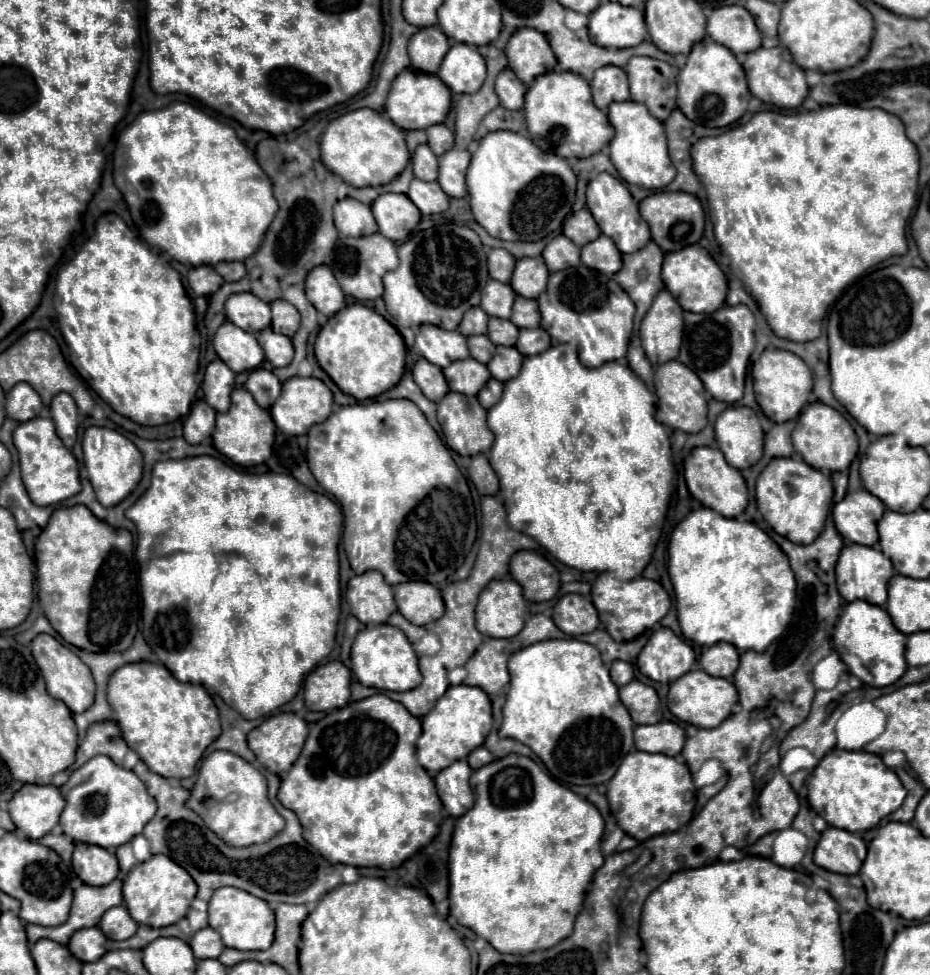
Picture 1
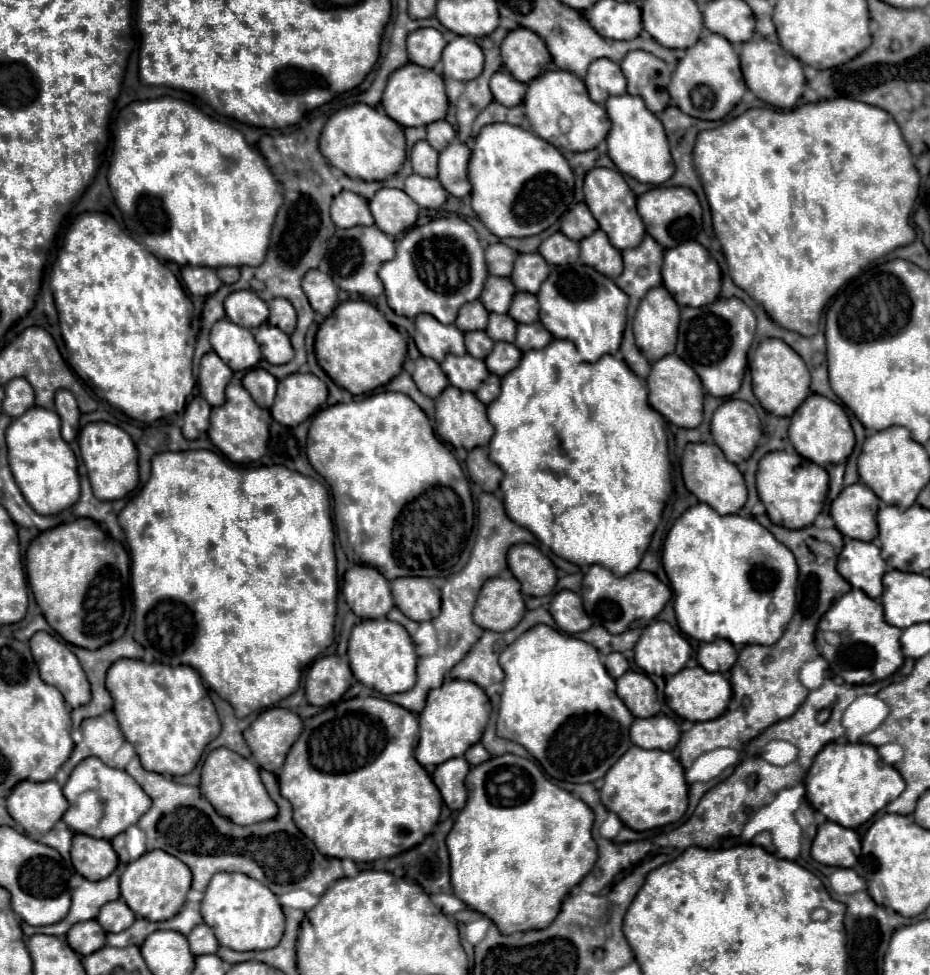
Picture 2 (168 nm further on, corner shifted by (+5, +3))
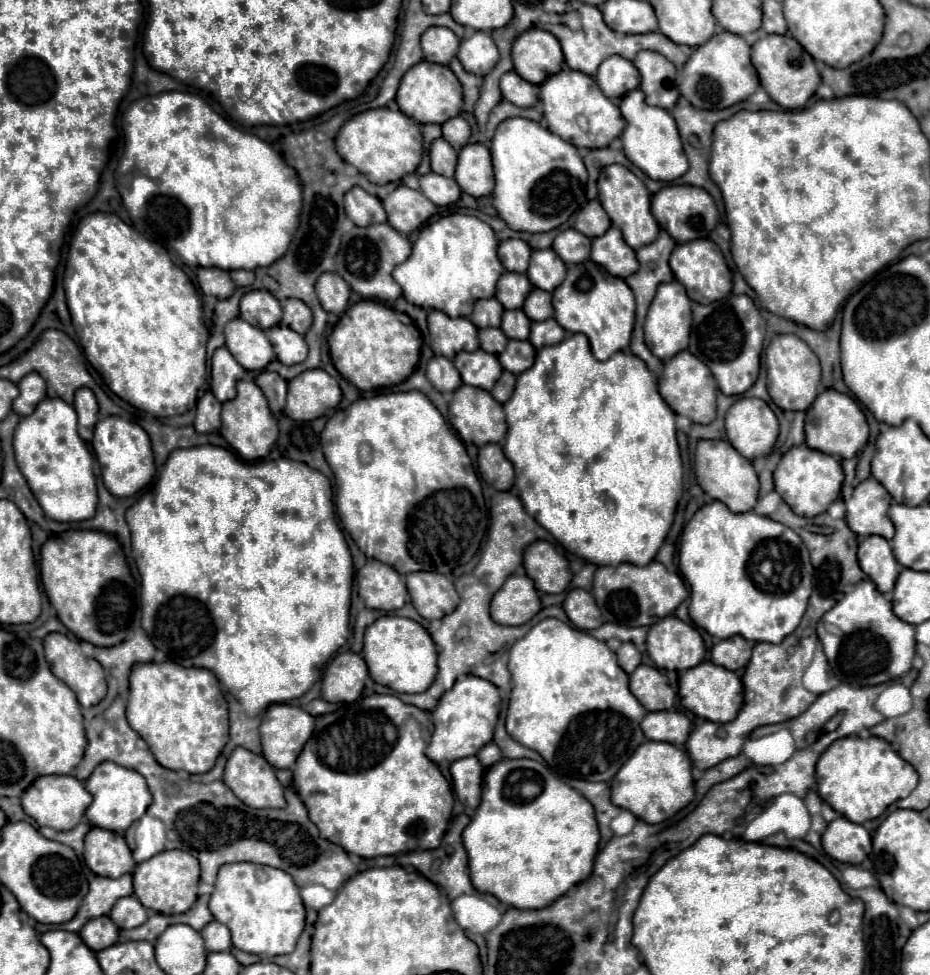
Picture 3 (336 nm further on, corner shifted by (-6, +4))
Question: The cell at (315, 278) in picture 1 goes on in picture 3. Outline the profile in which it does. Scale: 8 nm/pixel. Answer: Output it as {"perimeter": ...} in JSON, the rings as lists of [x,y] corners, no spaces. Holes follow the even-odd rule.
{"perimeter":[[[325,272],[317,278],[315,292],[321,300],[321,306],[327,312],[341,316],[347,308],[351,288],[349,288],[349,284],[345,284],[345,280],[341,280],[341,276],[337,276],[333,272]]]}

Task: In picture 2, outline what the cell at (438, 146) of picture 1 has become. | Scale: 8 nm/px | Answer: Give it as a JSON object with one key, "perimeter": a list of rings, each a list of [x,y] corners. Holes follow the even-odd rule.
{"perimeter":[[[434,121],[434,125],[428,125],[428,137],[426,141],[436,149],[442,151],[446,149],[448,143],[452,143],[456,139],[456,131],[448,121]]]}

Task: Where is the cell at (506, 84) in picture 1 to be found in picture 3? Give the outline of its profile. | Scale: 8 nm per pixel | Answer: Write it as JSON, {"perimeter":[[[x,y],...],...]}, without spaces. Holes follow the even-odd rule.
{"perimeter":[[[507,72],[505,76],[501,76],[501,94],[505,100],[521,108],[529,108],[537,102],[537,86],[521,80],[521,76],[517,76],[515,72]]]}

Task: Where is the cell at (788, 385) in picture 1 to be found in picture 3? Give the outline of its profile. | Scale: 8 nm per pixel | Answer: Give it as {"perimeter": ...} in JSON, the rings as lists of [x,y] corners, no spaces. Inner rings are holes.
{"perimeter":[[[779,334],[765,350],[767,390],[781,410],[807,410],[815,400],[821,384],[821,366],[811,348],[793,334]]]}

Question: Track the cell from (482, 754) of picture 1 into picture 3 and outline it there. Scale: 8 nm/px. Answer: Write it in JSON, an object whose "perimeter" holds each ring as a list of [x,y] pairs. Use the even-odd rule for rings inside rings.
{"perimeter":[[[489,742],[485,748],[481,748],[481,752],[477,754],[477,758],[479,758],[479,762],[481,762],[485,768],[489,768],[491,764],[495,764],[495,762],[501,758],[501,750],[497,748],[497,744]]]}

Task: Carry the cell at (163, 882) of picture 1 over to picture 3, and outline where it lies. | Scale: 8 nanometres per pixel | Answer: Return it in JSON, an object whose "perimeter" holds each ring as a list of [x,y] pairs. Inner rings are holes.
{"perimeter":[[[165,850],[157,856],[137,864],[133,872],[133,888],[137,900],[159,914],[181,914],[187,912],[197,900],[197,884],[199,884],[199,864],[197,858],[189,856],[189,852],[181,850]]]}

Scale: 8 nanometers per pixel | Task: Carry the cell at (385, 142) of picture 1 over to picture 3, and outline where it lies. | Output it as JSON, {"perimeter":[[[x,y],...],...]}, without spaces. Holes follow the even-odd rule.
{"perimeter":[[[373,108],[355,114],[341,126],[335,138],[335,148],[339,156],[365,174],[369,182],[387,184],[415,172],[423,156],[423,138],[419,124],[409,120],[409,116],[403,112],[391,108]]]}

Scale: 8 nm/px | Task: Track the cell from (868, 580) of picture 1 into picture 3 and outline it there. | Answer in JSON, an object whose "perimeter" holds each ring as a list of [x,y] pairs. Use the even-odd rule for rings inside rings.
{"perimeter":[[[867,536],[857,550],[861,570],[875,582],[879,592],[891,592],[901,566],[897,564],[889,542],[881,536]]]}

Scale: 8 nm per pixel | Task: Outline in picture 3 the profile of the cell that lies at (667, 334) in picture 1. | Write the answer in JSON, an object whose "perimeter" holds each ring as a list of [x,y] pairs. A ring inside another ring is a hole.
{"perimeter":[[[679,282],[661,284],[661,288],[657,288],[657,296],[649,306],[643,330],[645,330],[645,344],[661,360],[671,358],[687,348],[691,332],[691,300],[687,298],[685,288]]]}

